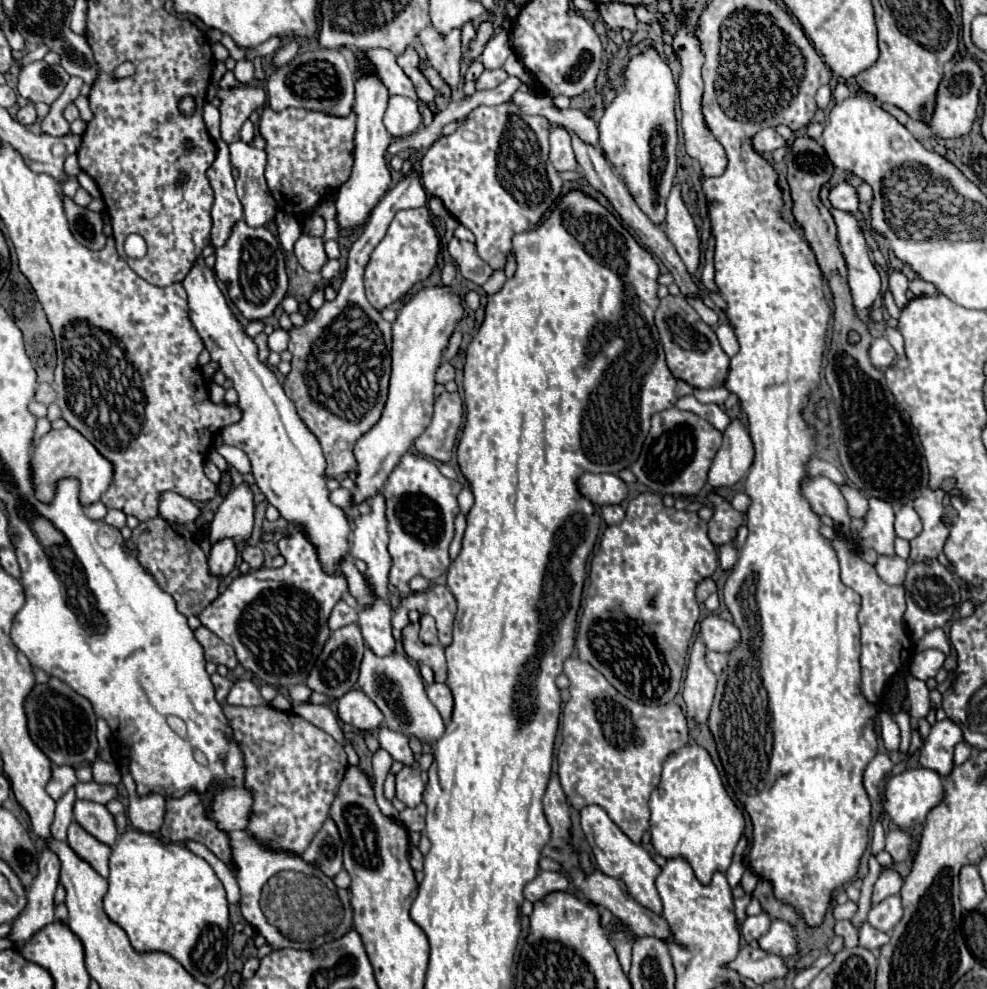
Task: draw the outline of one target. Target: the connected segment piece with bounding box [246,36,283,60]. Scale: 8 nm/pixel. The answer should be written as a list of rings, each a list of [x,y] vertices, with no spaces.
[[[273,36],[265,43],[251,49],[247,53],[246,58],[248,58],[248,60],[254,60],[258,56],[263,58],[271,58],[276,53],[276,50],[279,50],[282,46],[283,43],[281,43],[281,39],[277,36]]]

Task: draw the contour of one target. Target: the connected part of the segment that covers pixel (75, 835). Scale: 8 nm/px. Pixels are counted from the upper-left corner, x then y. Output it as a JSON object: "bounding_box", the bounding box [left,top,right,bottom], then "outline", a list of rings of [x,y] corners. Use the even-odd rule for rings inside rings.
{"bounding_box":[68,822,110,878],"outline":[[[76,822],[68,828],[68,846],[84,860],[88,862],[100,876],[108,878],[108,856],[110,848],[98,842],[94,836],[90,836],[84,828],[80,828]]]}

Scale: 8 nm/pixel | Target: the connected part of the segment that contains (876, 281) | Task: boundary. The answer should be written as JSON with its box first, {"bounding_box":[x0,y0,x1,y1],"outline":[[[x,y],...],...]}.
{"bounding_box":[819,187,880,330],"outline":[[[822,187],[819,192],[820,199],[832,212],[834,220],[836,220],[836,226],[838,226],[838,242],[840,242],[840,250],[846,258],[846,266],[848,266],[848,286],[850,286],[850,294],[852,294],[852,304],[854,304],[854,312],[856,316],[866,324],[868,330],[876,328],[878,324],[870,318],[872,314],[872,306],[874,306],[874,300],[880,296],[880,274],[874,266],[874,262],[870,260],[870,250],[866,248],[866,242],[864,242],[864,236],[858,228],[858,220],[852,216],[852,214],[846,214],[846,212],[840,212],[840,210],[834,210],[828,200],[826,200],[826,194],[828,194],[828,188]]]}

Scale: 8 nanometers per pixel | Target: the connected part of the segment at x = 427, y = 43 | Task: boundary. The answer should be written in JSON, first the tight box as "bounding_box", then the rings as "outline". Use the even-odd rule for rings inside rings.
{"bounding_box":[420,26,462,92],"outline":[[[434,26],[424,28],[420,34],[420,46],[426,52],[426,58],[430,66],[450,84],[454,92],[462,90],[460,84],[460,64],[462,64],[462,42],[460,42],[460,30],[452,30],[446,36],[438,36],[434,32]]]}

